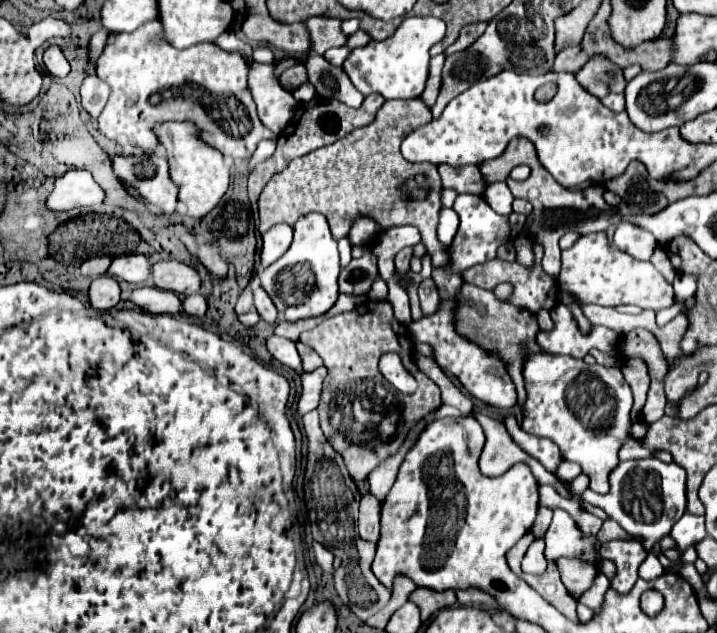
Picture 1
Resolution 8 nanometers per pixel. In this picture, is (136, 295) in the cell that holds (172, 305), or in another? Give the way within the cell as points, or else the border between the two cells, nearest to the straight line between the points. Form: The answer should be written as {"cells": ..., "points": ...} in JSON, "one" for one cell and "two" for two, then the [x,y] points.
{"cells":"one","points":[[154,299]]}

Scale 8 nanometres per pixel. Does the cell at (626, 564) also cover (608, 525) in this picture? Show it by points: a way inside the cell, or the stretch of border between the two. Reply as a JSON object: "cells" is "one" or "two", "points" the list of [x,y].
{"cells":"two","points":[[600,544],[608,543],[609,541],[614,540],[636,541],[638,543],[642,543]]}

